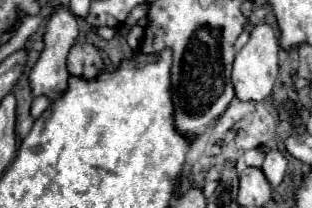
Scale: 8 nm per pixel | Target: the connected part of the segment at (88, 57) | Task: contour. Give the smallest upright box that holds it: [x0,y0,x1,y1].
[67,43,103,79]

